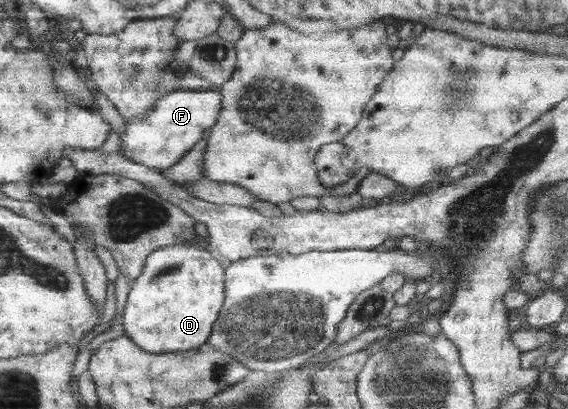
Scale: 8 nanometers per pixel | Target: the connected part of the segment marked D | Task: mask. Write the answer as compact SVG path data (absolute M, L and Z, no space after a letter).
M208 245L165 246L151 254L144 274L132 286L123 316L126 334L153 354L180 353L200 349L211 341L227 301L227 268L220 264L220 257Z

